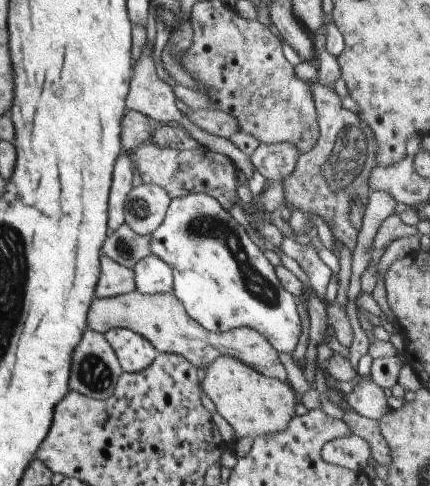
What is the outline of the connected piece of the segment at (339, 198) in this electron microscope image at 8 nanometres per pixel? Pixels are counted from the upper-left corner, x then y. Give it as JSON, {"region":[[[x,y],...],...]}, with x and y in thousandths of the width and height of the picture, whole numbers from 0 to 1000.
{"region":[[[698,128],[681,136],[686,154],[705,167],[721,167],[723,195],[728,198],[728,216],[737,235],[737,253],[742,259],[742,278],[735,296],[714,313],[702,315],[688,331],[686,348],[651,372],[658,383],[658,412],[674,432],[693,430],[716,440],[726,434],[740,434],[744,447],[756,455],[767,477],[795,498],[819,527],[830,496],[830,473],[816,465],[812,455],[814,409],[830,399],[837,416],[851,420],[860,409],[856,405],[856,387],[851,381],[856,360],[874,344],[877,300],[870,274],[860,267],[837,241],[826,233],[795,220],[791,200],[781,195],[767,179],[756,179],[733,165],[737,154],[735,132]]]}

